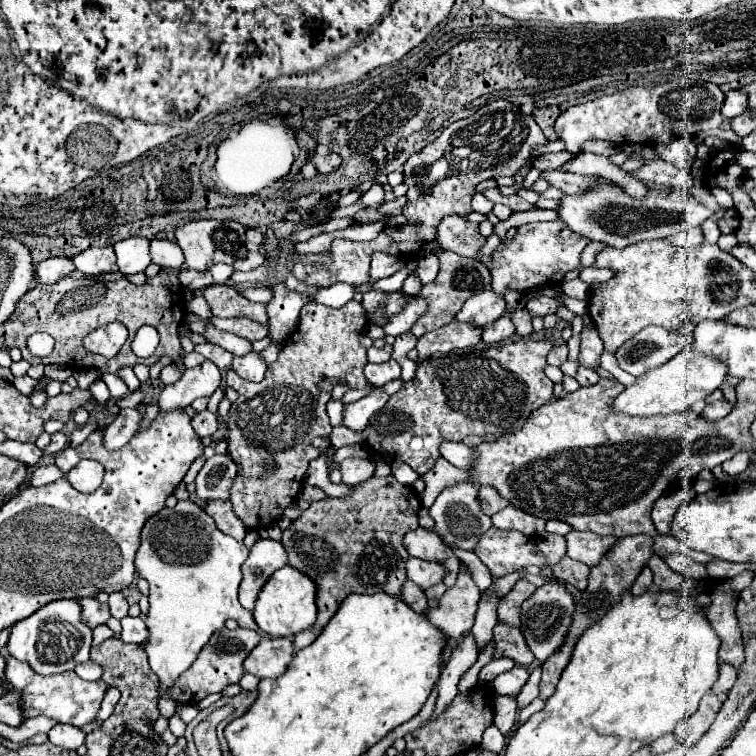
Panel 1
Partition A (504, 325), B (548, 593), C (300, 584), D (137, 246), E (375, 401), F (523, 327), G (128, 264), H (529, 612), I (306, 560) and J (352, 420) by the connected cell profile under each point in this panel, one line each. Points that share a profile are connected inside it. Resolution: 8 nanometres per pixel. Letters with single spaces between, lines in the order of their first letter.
A
B H
C
D G
E J
F
I

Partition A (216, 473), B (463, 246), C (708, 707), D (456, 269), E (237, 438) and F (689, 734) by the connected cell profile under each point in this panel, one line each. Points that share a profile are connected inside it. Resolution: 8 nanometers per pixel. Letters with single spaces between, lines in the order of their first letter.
A
B
C F
D
E

